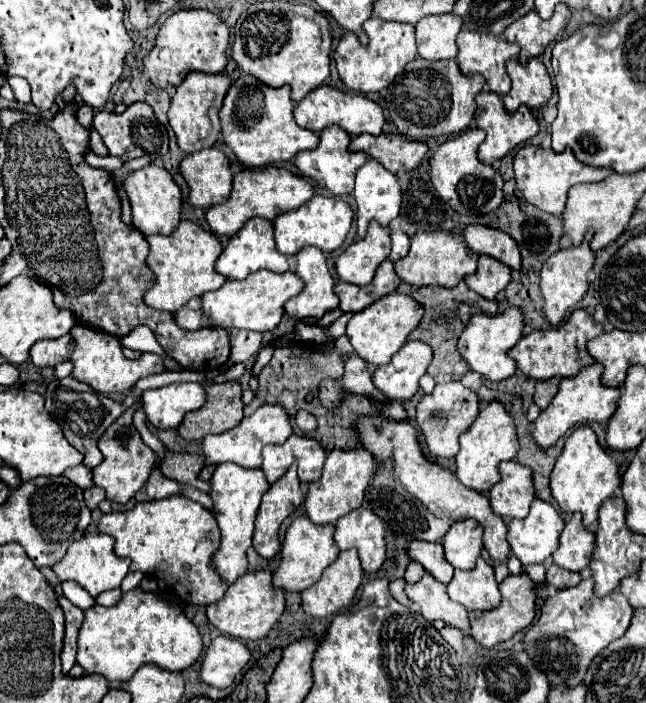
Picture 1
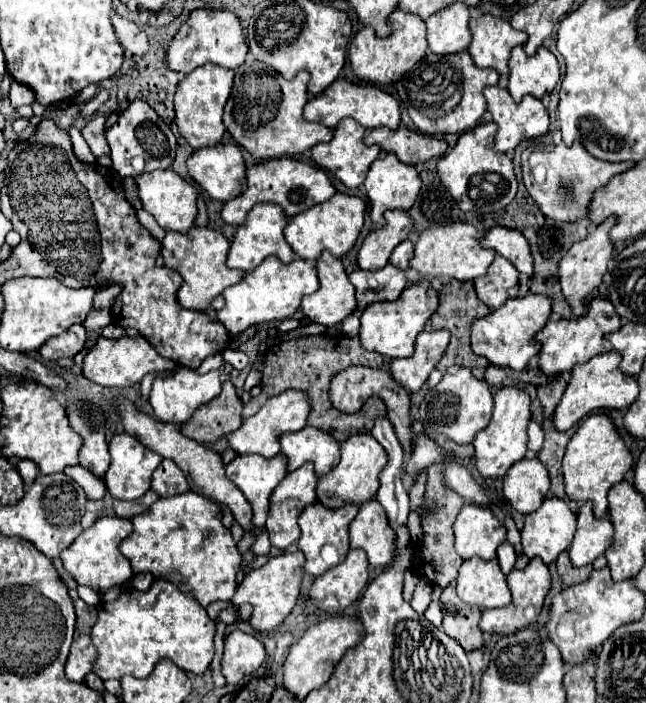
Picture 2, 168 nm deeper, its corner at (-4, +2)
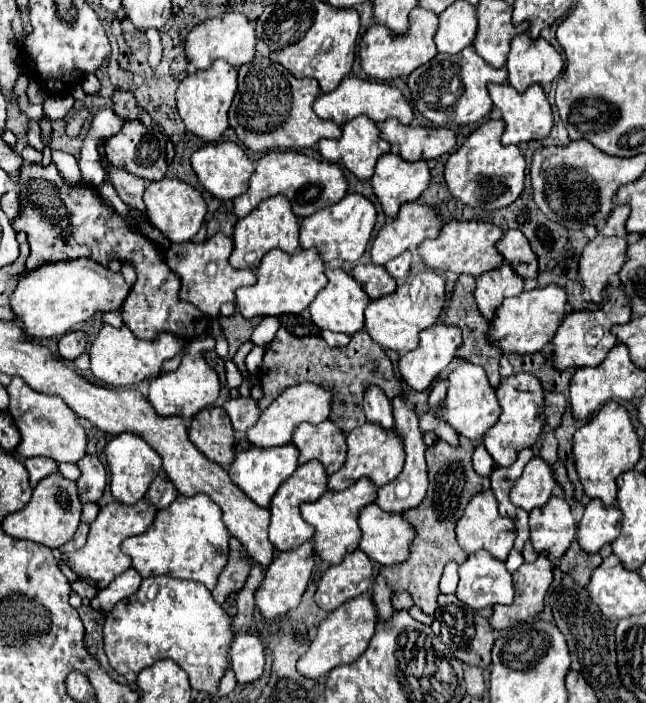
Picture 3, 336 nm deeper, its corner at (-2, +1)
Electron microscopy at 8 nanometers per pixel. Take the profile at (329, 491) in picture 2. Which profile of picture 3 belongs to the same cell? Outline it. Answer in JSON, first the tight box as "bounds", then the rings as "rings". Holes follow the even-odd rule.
{"bounds":[328,423,404,491],"rings":[[[364,423],[362,427],[356,427],[354,431],[348,433],[346,437],[348,453],[346,453],[346,463],[328,477],[328,491],[344,491],[352,483],[356,483],[360,477],[370,479],[376,487],[386,485],[398,477],[404,465],[404,447],[402,441],[398,439],[396,431],[384,431],[382,427],[374,423]]]}

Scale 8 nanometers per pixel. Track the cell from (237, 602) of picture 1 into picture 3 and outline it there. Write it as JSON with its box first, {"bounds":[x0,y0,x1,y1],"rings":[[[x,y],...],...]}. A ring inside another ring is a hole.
{"bounds":[254,543,314,621],"rings":[[[304,543],[296,549],[290,549],[290,551],[284,551],[284,553],[278,553],[272,563],[268,565],[266,569],[266,577],[264,581],[260,583],[260,587],[254,591],[254,603],[256,603],[256,609],[258,613],[266,619],[266,621],[272,621],[276,617],[282,617],[286,615],[290,609],[298,607],[300,603],[300,597],[310,581],[310,575],[312,575],[312,567],[314,567],[314,551],[312,551],[312,543]]]}

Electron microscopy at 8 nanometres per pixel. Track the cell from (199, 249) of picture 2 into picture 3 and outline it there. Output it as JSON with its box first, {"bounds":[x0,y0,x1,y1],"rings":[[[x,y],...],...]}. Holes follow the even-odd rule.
{"bounds":[166,233,256,317],"rings":[[[216,233],[214,237],[202,241],[202,243],[172,243],[170,249],[166,251],[166,263],[172,271],[178,273],[180,277],[180,299],[192,303],[204,315],[208,317],[218,317],[220,305],[226,301],[234,301],[234,291],[242,285],[252,285],[256,283],[256,275],[252,269],[234,269],[228,263],[228,257],[232,253],[232,239]]]}

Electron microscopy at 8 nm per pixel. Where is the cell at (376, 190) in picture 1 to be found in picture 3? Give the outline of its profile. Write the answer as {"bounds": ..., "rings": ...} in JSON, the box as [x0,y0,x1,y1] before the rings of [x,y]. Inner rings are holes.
{"bounds":[370,153,430,217],"rings":[[[386,153],[378,159],[370,179],[384,215],[396,217],[402,203],[416,201],[430,183],[426,161],[408,163],[396,153]]]}

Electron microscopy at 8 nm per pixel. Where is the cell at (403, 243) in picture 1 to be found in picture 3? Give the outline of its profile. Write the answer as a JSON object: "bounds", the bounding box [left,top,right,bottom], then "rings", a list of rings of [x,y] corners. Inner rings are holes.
{"bounds":[386,251,412,279],"rings":[[[404,251],[404,253],[398,255],[396,259],[388,261],[388,263],[386,263],[388,273],[390,273],[394,279],[402,279],[402,277],[406,277],[408,271],[410,271],[410,259],[412,259],[410,251]]]}

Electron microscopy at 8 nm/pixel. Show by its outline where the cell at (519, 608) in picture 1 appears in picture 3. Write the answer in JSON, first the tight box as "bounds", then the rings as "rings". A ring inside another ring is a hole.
{"bounds":[490,553,552,629],"rings":[[[540,553],[534,563],[522,563],[514,573],[516,597],[512,605],[496,605],[490,617],[494,629],[506,629],[536,617],[544,609],[544,597],[552,583],[552,563]]]}

